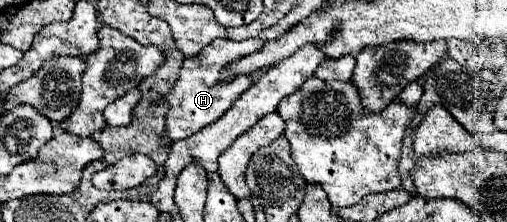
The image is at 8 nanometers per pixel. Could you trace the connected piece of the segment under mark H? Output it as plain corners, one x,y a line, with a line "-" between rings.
216,39
206,49
202,49
202,53
190,57
190,59
184,59
180,77
178,77
174,89
166,95
166,101
170,105
168,113
166,113
166,133
164,133
166,145
170,145
178,139
186,139
186,137
194,135
196,131
200,131
202,127
216,123
232,107
232,103
250,87
252,77
240,75
228,83
218,85
220,73
228,63
232,63
248,53
258,51
262,45
264,45
262,39
246,39
246,41

